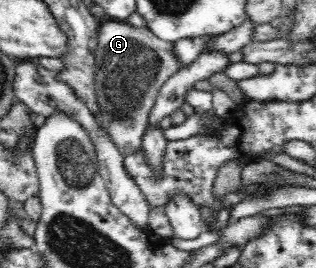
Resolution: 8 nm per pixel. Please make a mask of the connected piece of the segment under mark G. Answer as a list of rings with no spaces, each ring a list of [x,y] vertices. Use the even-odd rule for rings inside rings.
[[[111,20],[99,27],[95,67],[96,110],[92,111],[92,115],[99,130],[109,136],[124,157],[139,153],[159,90],[178,71],[173,43],[161,41],[146,28],[139,29],[126,21]]]

